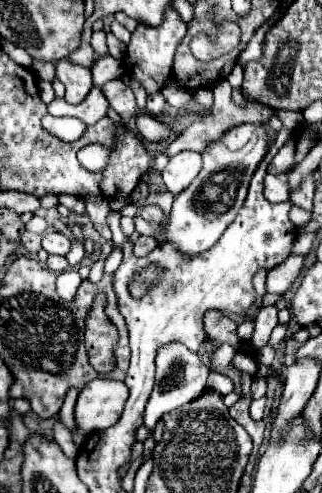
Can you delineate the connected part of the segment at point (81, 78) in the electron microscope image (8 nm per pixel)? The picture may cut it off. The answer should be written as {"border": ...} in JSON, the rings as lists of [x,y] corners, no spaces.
{"border":[[[61,59],[55,63],[57,67],[57,79],[65,85],[65,101],[71,105],[77,105],[89,95],[93,81],[91,81],[91,71],[87,67],[79,67],[69,63],[67,59]]]}

